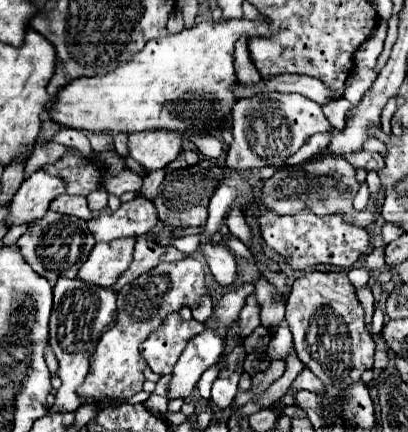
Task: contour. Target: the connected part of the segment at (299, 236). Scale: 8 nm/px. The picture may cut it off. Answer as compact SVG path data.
M261 207L259 225L263 241L279 255L287 257L293 269L307 269L319 263L329 263L347 269L359 259L361 253L369 251L369 233L363 227L353 227L345 223L341 215L317 217L309 211L301 211L297 215L277 215Z

